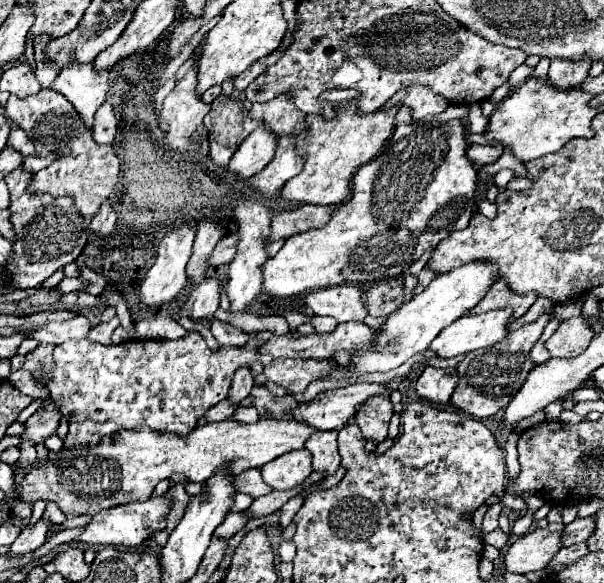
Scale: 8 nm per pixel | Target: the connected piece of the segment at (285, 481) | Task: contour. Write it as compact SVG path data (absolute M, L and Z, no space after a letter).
M296 450L278 456L262 466L262 478L274 490L290 490L302 484L312 474L312 454L308 450Z

